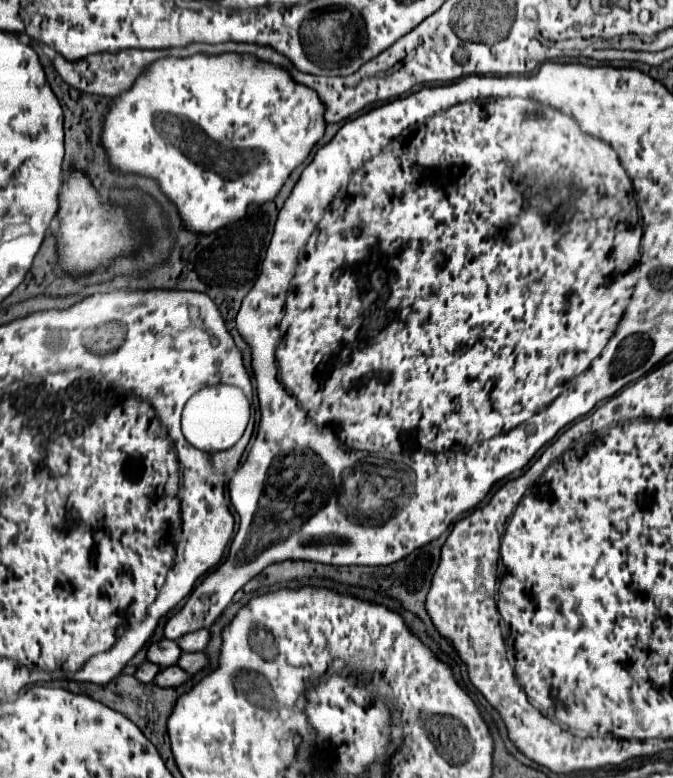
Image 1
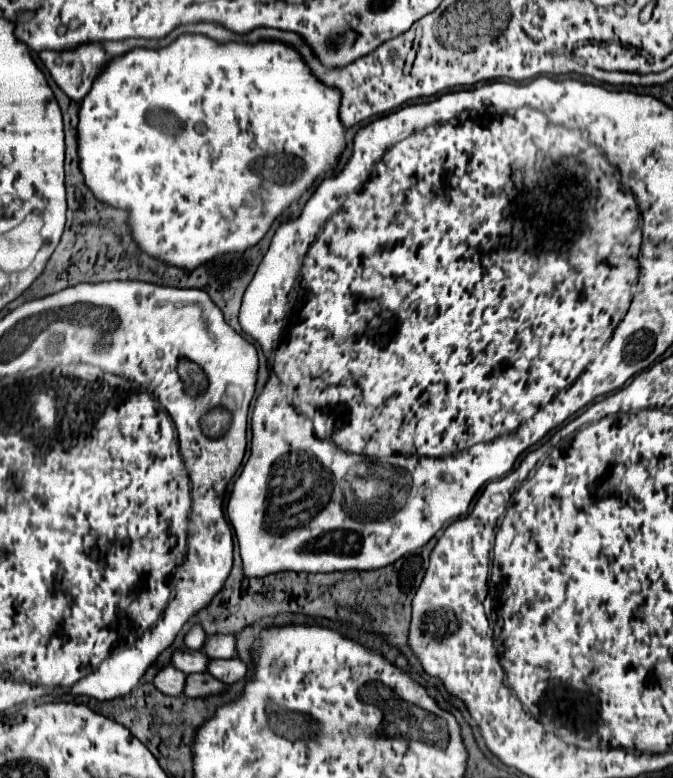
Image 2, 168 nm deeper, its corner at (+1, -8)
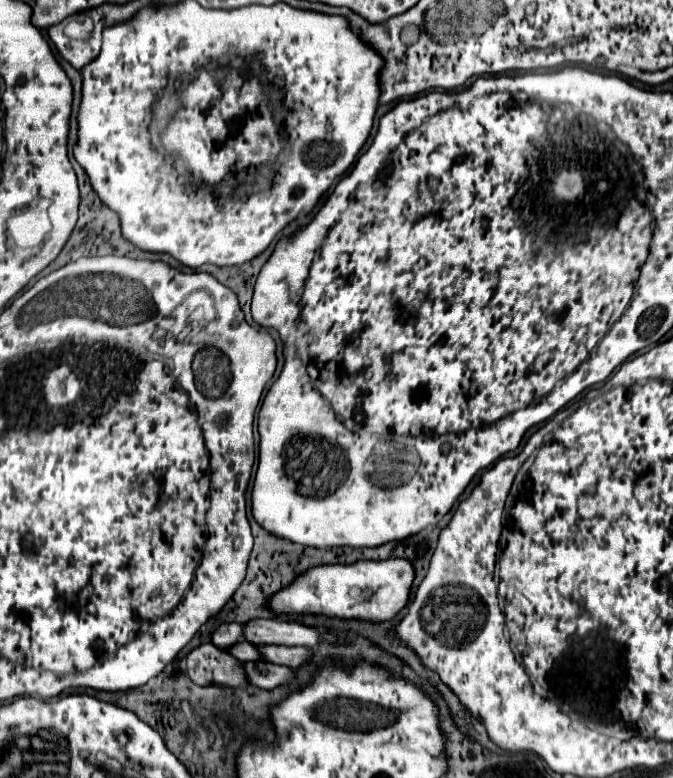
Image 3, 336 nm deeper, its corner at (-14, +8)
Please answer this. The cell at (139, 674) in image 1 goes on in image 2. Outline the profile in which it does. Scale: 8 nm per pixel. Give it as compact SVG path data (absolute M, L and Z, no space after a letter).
M166 666L156 674L154 686L168 696L182 696L186 686L186 674L174 666Z

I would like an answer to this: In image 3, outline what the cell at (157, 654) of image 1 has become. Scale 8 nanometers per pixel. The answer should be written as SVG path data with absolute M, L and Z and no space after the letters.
M241 640L239 644L233 644L233 646L227 648L225 652L229 652L231 656L235 656L235 658L241 660L241 662L247 662L247 660L259 660L259 654L257 654L255 646L249 644L249 642L245 642L245 640Z

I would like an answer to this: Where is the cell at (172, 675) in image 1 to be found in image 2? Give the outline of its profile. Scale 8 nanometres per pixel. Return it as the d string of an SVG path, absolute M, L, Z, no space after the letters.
M208 672L204 674L190 674L186 680L186 696L192 698L206 698L206 696L216 696L226 692L228 686L222 684L220 680L216 680L214 676L210 676Z

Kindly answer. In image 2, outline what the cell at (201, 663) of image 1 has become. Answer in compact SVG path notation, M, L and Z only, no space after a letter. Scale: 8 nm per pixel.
M236 658L212 660L208 666L208 672L226 684L234 684L248 674L248 664L244 664L242 660L236 660Z

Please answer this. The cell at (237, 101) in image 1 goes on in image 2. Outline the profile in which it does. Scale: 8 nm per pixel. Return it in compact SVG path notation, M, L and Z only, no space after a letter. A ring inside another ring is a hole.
M180 34L172 44L158 48L158 50L144 50L134 48L132 52L126 52L122 56L116 56L112 62L106 64L106 68L100 72L100 76L94 78L90 92L84 96L80 104L80 122L78 122L78 156L80 156L80 172L84 176L84 184L94 194L94 198L106 206L120 208L128 212L128 228L130 236L140 248L140 252L162 260L166 266L176 266L182 270L194 270L208 260L228 254L228 252L244 252L252 246L256 246L266 232L270 230L272 222L288 210L294 202L302 198L304 192L320 178L330 176L338 164L340 154L346 150L346 138L344 138L344 126L340 122L340 90L334 86L328 86L320 82L300 52L284 42L276 40L260 40L256 44L246 42L216 42L204 34ZM158 96L166 96L166 104L160 104L158 110ZM160 112L160 114L158 114ZM176 118L176 120L174 120ZM174 122L178 128L174 130ZM194 126L194 128L192 128ZM192 128L190 136L184 132ZM174 130L174 132L172 132ZM184 132L184 134L182 134ZM150 144L156 160L156 168L152 170L152 184L148 184L148 158L150 158ZM160 150L160 152L156 152ZM228 160L228 162L226 162ZM156 180L156 184L154 184Z

